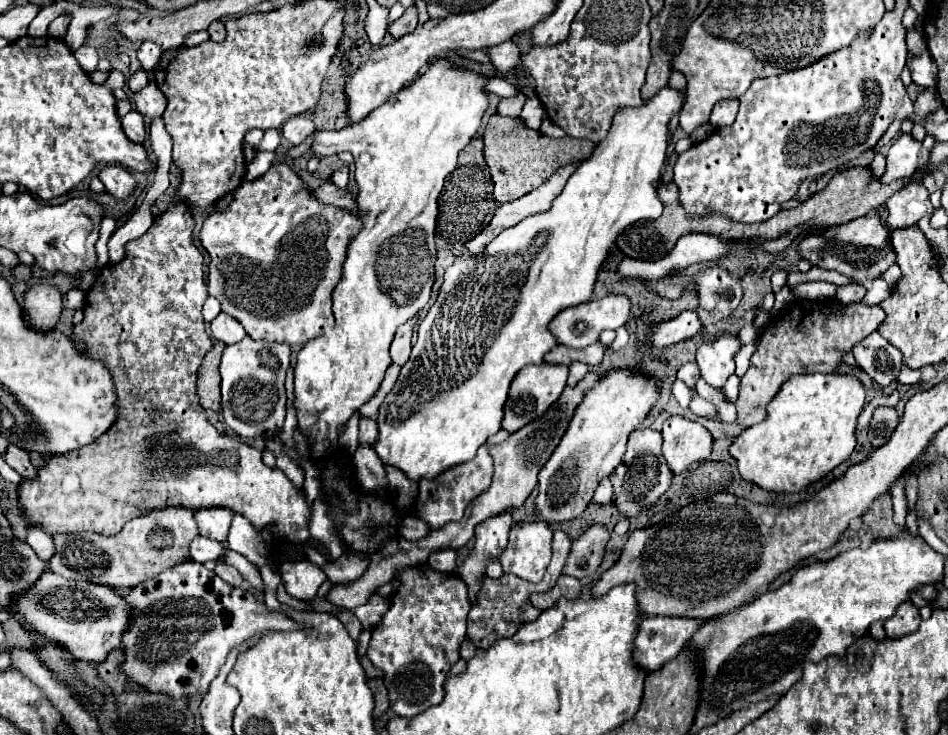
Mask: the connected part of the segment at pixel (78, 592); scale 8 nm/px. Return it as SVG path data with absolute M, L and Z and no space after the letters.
M46 572L46 576L34 586L34 592L26 592L22 600L14 600L14 614L22 618L30 630L60 642L76 660L86 660L94 664L104 662L110 650L122 648L122 634L130 628L132 622L132 606L126 602L126 596L120 594L116 588L94 584L88 580L66 580L64 576L58 576L54 572Z

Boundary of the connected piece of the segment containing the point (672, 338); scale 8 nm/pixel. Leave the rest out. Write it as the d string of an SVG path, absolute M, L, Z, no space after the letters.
M682 312L674 320L668 320L666 324L658 324L654 332L650 334L650 342L658 348L672 346L676 342L684 342L694 338L702 330L702 322L696 312Z

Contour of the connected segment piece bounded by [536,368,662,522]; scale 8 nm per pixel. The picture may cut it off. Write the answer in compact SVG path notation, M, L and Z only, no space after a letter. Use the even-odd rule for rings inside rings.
M638 368L608 370L584 394L566 434L540 472L536 512L548 522L566 522L578 518L592 502L594 490L602 478L608 478L626 452L632 430L644 422L658 400L660 380Z

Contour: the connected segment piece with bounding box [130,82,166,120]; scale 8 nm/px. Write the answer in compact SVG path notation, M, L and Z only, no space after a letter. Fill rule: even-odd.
M150 82L150 88L142 88L138 92L130 94L134 98L134 106L138 112L142 112L146 118L154 118L160 116L166 108L166 98L164 94L156 88L154 82Z

